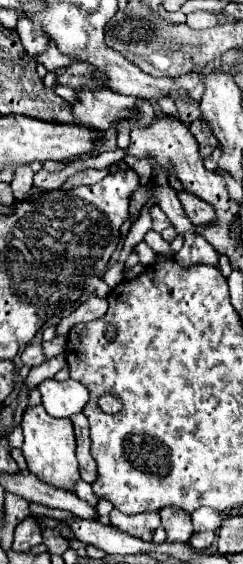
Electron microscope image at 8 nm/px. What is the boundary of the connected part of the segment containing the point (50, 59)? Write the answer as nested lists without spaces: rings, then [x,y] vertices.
[[[52,40],[48,42],[46,50],[44,50],[42,54],[38,54],[34,60],[36,60],[36,64],[42,64],[48,72],[58,72],[58,70],[62,70],[64,66],[68,66],[68,64],[74,62],[72,56],[64,56],[64,54],[52,44]]]

